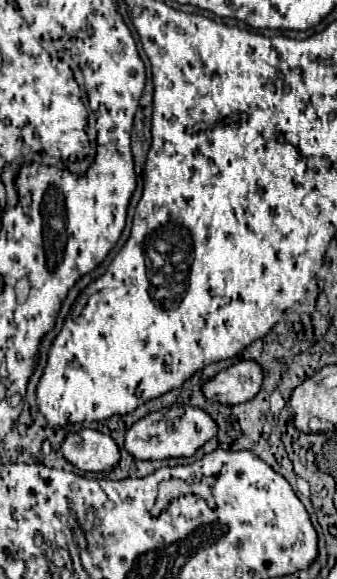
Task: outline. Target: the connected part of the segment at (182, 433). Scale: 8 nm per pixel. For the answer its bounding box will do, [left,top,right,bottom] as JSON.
[124,406,216,460]

